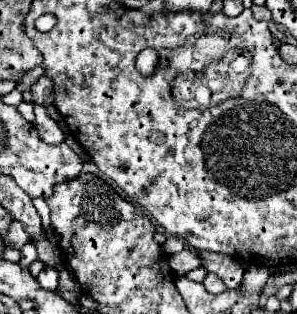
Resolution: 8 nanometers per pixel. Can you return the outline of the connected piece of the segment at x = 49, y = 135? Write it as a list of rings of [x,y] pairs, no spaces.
[[[36,105],[34,111],[36,111],[36,121],[34,121],[34,125],[36,125],[38,133],[40,133],[40,139],[42,139],[44,143],[50,143],[50,145],[62,143],[62,141],[64,141],[64,133],[60,131],[58,123],[48,117],[46,107],[44,107],[44,105]]]

